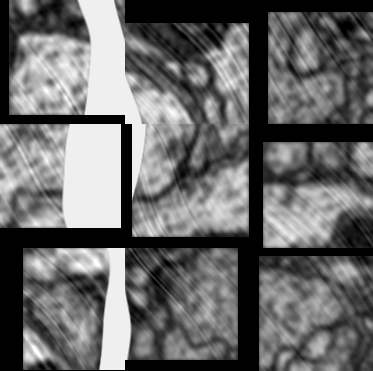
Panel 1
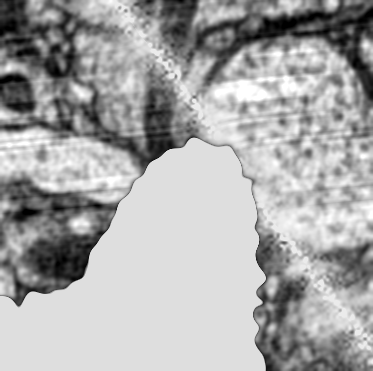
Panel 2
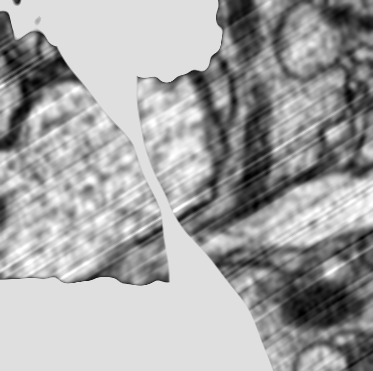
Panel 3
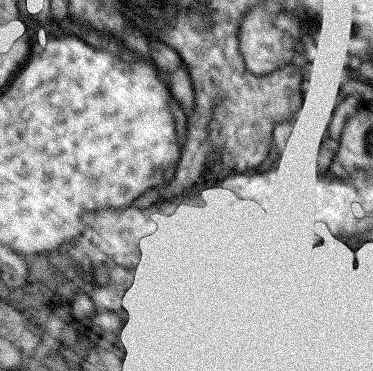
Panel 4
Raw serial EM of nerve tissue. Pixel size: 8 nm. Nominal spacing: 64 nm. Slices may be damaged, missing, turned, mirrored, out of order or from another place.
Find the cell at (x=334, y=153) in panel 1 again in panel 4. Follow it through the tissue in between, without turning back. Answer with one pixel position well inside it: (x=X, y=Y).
(x=283, y=135)

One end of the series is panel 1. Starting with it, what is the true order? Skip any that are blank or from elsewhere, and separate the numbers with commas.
1, 4, 3, 2

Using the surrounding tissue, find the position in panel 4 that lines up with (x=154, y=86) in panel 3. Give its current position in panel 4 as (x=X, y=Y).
(x=112, y=67)

